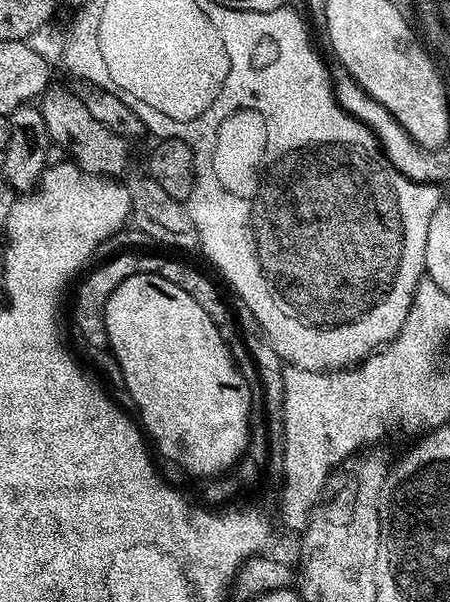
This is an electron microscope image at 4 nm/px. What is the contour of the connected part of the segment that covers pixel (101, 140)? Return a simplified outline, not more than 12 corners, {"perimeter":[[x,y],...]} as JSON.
{"perimeter":[[71,90],[38,103],[52,143],[85,172],[114,179],[128,139],[105,128]]}

